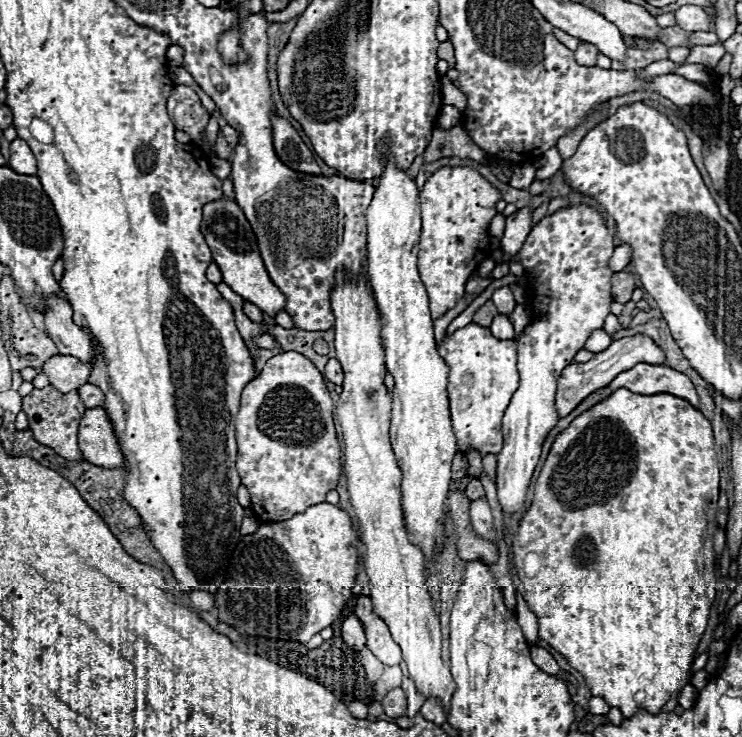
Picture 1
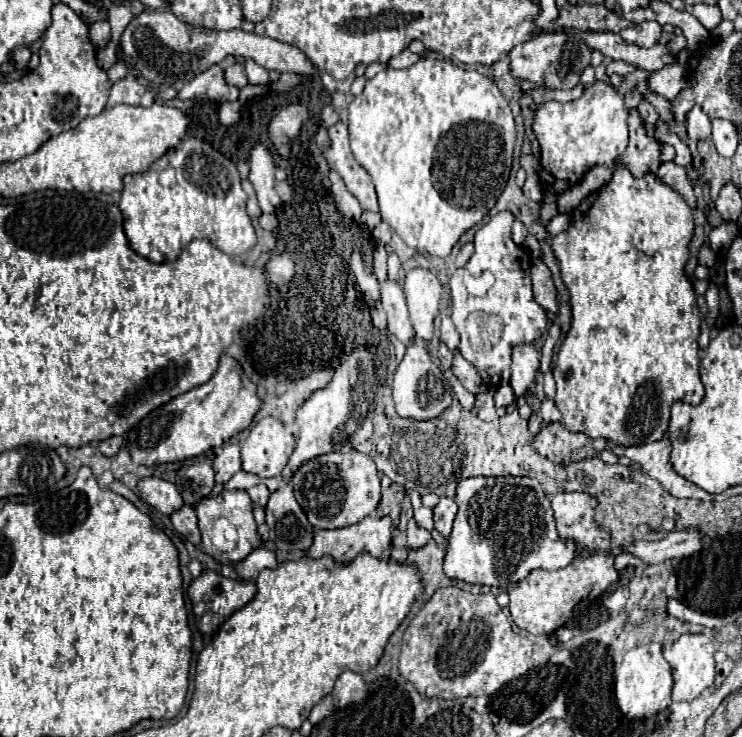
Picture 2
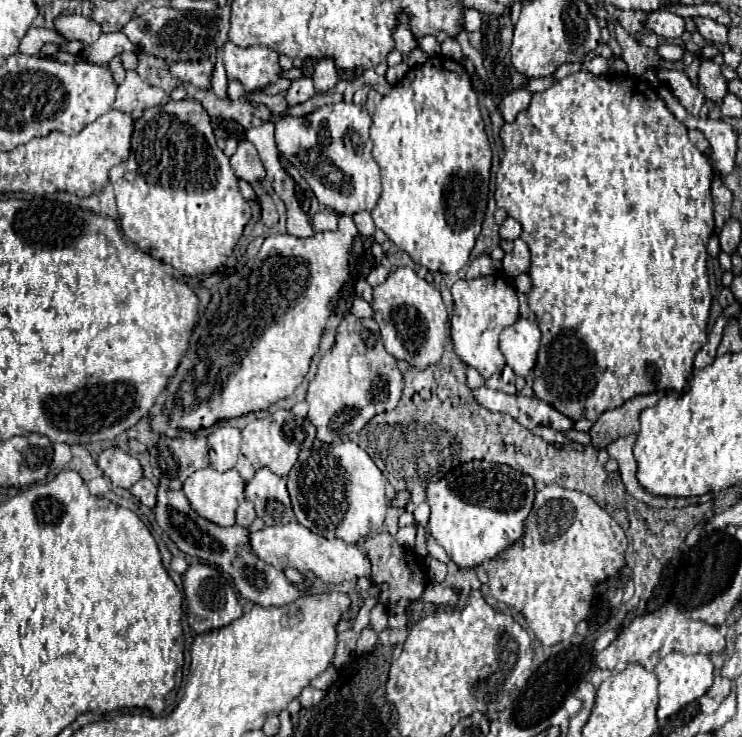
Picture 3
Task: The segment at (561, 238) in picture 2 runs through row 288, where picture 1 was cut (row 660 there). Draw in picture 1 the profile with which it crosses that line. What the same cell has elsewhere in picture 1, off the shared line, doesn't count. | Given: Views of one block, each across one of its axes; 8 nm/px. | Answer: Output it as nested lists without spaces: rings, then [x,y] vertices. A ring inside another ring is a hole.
[[[626,388],[616,390],[606,400],[594,404],[572,424],[562,430],[542,466],[542,472],[534,486],[532,506],[520,520],[514,536],[514,564],[522,582],[522,594],[528,608],[536,614],[540,624],[540,638],[554,650],[566,656],[572,668],[576,668],[594,696],[602,696],[610,708],[620,708],[624,718],[632,718],[638,710],[658,714],[660,708],[688,684],[694,652],[706,630],[710,608],[715,599],[715,551],[712,536],[716,530],[716,502],[720,490],[720,472],[714,450],[712,424],[696,410],[688,400],[672,394],[642,396]]]

